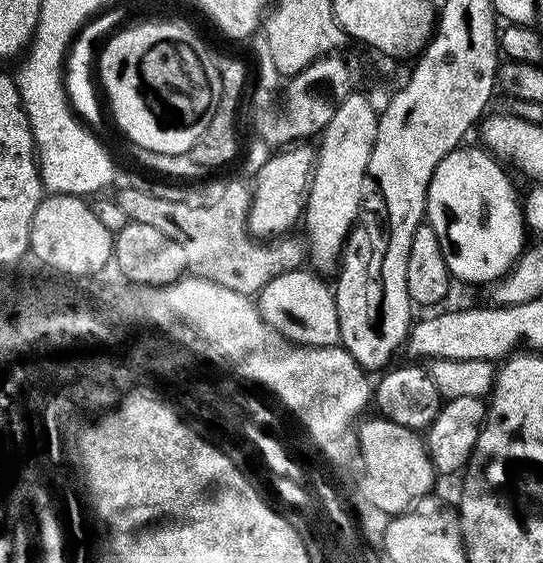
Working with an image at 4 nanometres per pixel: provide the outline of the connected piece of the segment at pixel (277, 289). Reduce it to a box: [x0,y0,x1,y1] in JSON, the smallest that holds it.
[256,268,340,346]

